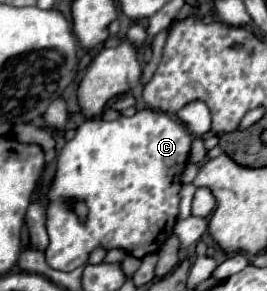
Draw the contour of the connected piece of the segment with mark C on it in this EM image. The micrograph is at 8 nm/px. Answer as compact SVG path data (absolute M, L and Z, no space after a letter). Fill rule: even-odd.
M138 110L134 116L120 116L112 122L90 118L78 126L74 138L66 142L58 156L56 174L48 192L48 236L50 246L46 250L48 266L64 272L72 272L88 262L90 252L96 246L124 248L136 258L144 258L150 252L156 252L164 240L172 234L178 216L178 192L180 192L180 174L186 168L190 154L192 136L190 132L174 118L158 110ZM66 200L84 200L88 206L86 222L80 222L78 216L66 208Z

